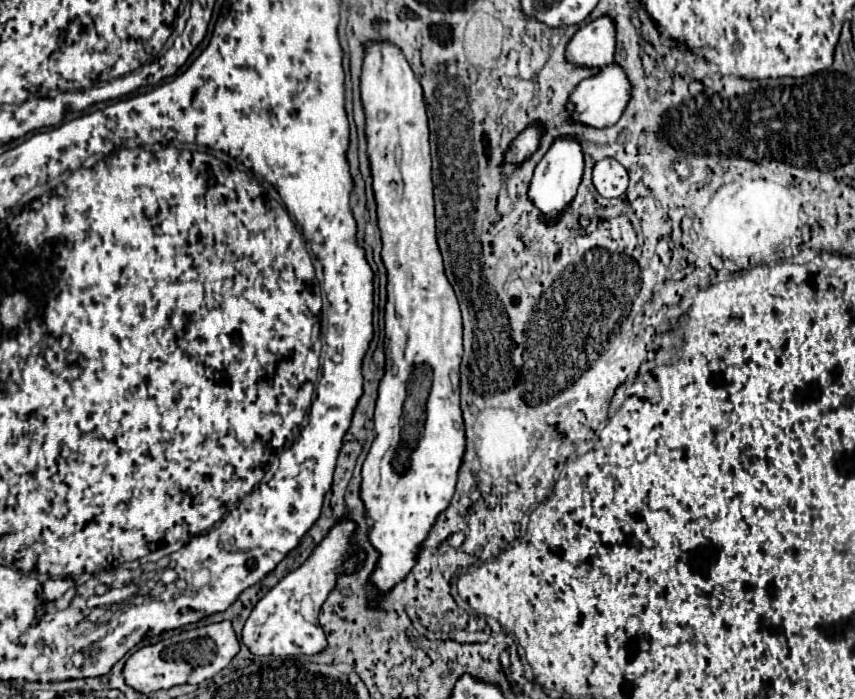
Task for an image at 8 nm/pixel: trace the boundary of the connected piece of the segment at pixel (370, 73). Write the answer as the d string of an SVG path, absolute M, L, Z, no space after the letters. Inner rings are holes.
M368 43L360 91L378 203L378 227L384 243L382 261L388 271L386 335L392 369L380 381L374 413L376 439L362 467L362 501L368 517L376 521L370 529L370 543L380 553L370 581L382 589L384 595L410 573L420 543L428 537L436 517L448 507L454 495L466 441L460 411L462 319L458 299L444 275L442 255L436 245L428 117L420 83L416 83L414 71L396 47L390 43ZM420 363L432 365L434 371L424 435L416 447L402 447L400 417L406 383L414 365Z

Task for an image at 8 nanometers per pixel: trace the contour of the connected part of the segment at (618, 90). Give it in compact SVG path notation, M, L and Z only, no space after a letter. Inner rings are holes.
M610 63L608 67L600 69L598 75L584 79L572 91L572 95L570 95L570 103L572 103L570 121L578 121L578 123L584 123L584 125L596 127L596 129L610 127L622 117L622 113L624 113L624 109L628 105L628 99L630 99L628 77L624 75L624 71L620 71L620 67L616 63Z

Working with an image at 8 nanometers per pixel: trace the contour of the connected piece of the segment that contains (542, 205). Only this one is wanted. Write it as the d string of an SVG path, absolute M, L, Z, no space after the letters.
M574 137L556 139L554 145L550 147L550 151L536 165L536 171L530 181L530 189L528 189L528 199L542 213L542 217L546 217L546 221L550 225L554 225L558 221L558 217L568 209L568 205L576 197L578 185L582 181L582 169L584 169L582 147L580 147L580 141Z

